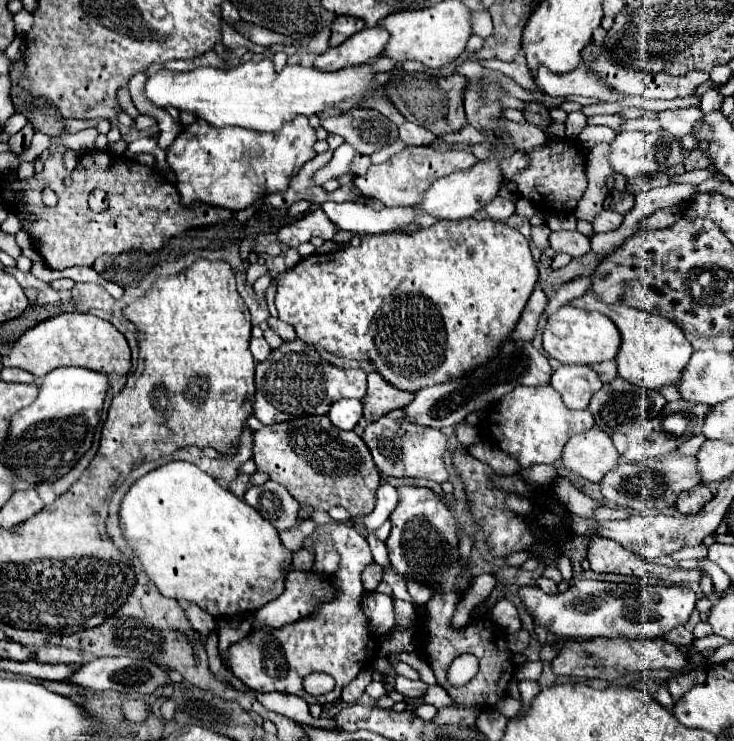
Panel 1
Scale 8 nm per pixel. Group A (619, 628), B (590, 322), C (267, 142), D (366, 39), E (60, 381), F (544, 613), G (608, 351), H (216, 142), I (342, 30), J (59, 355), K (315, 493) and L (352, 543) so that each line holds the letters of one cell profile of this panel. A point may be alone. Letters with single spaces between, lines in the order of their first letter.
A F
B G
C H
D
E
I
J
K
L

